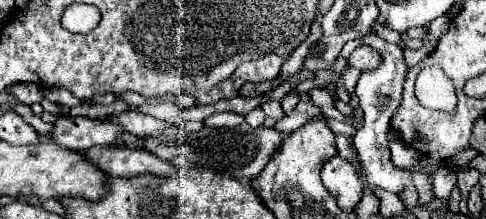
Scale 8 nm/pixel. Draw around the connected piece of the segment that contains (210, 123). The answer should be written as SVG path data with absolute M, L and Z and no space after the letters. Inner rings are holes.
M220 112L206 118L208 128L234 128L244 122L244 116L238 116L234 112Z

